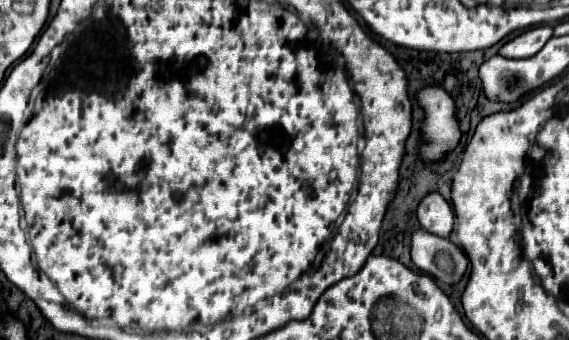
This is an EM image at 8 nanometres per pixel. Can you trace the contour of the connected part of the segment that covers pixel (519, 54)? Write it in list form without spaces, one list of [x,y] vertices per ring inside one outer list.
[[[536,26],[530,28],[514,38],[510,38],[508,42],[502,44],[502,48],[498,50],[500,56],[504,58],[530,58],[534,54],[540,52],[540,48],[552,38],[552,26]]]

